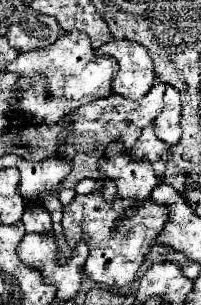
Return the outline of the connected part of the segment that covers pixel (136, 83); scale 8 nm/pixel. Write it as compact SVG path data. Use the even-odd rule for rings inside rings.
M110 40L96 50L96 54L108 54L118 60L118 74L112 82L116 94L132 100L140 100L156 80L154 60L148 50L134 40Z

